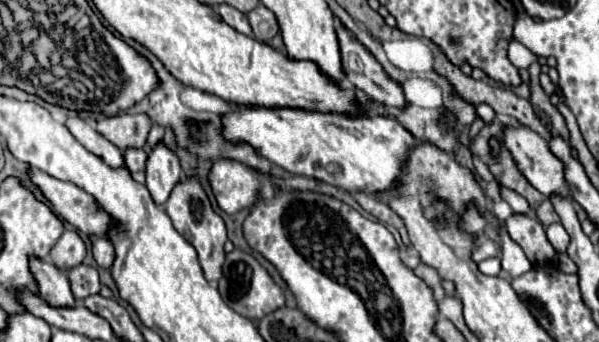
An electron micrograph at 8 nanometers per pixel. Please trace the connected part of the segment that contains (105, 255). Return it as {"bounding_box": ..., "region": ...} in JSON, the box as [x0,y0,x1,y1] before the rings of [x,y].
{"bounding_box":[91,236,113,270],"region":[[[91,236],[91,242],[93,242],[93,256],[95,256],[95,262],[101,266],[101,268],[107,268],[111,270],[113,266],[113,244],[107,240],[107,238],[99,238],[99,236]]]}

